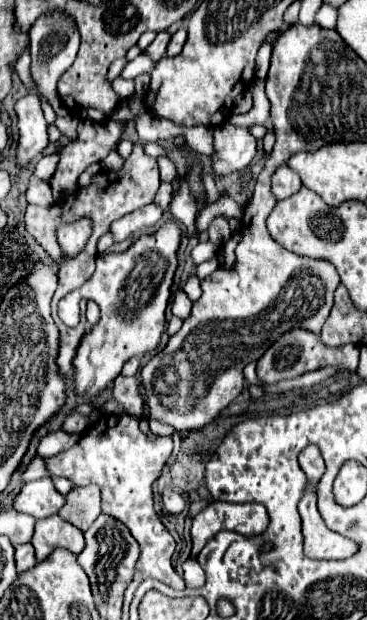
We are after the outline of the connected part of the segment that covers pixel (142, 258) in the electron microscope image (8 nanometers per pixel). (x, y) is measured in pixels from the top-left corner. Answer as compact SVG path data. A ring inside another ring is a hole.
M167 221L153 235L141 235L127 251L99 255L91 279L60 300L58 316L69 327L79 323L81 299L91 299L101 309L101 321L85 333L81 349L77 349L77 357L73 359L77 393L97 395L113 383L127 359L141 357L157 347L165 331L165 309L177 269L179 243L179 223ZM119 293L123 293L123 299Z

